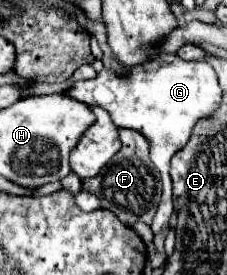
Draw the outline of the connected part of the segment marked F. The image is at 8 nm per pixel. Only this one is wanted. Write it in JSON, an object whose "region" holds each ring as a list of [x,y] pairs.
{"region":[[[120,129],[120,141],[122,149],[108,161],[108,165],[96,177],[84,179],[82,189],[94,193],[100,199],[102,209],[112,211],[128,227],[132,227],[138,221],[150,225],[158,209],[162,191],[160,175],[156,175],[156,167],[152,167],[150,161],[150,145],[144,139],[144,135],[132,129]]]}

